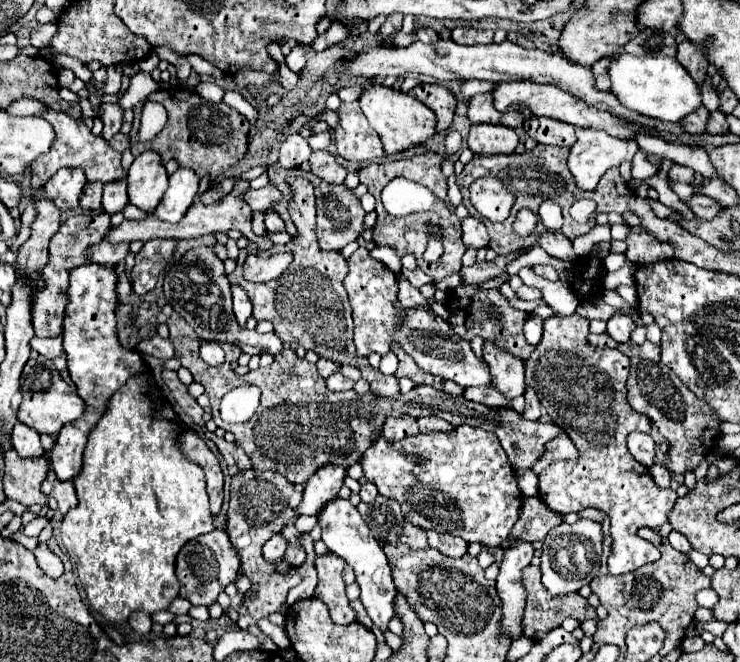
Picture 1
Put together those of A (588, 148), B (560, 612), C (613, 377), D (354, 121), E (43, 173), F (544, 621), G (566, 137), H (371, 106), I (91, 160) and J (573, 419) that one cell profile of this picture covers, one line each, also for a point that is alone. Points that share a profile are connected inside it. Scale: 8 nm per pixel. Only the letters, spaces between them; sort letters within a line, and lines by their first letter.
A
B F
C J
D
E I
G
H

